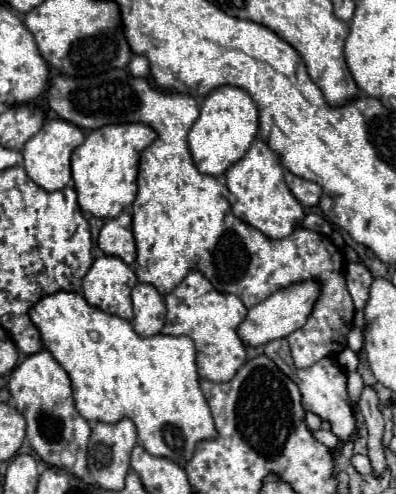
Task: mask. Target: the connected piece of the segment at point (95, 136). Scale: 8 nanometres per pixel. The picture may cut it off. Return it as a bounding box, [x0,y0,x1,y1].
[71,124,157,218]

